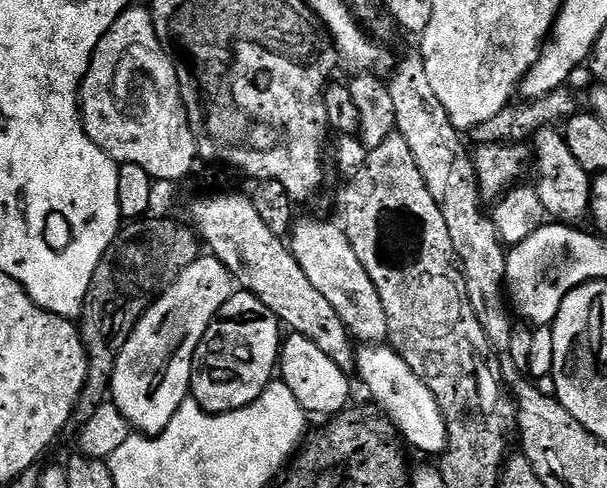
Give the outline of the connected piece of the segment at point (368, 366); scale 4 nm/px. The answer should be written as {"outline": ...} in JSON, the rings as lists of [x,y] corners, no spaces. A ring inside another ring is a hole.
{"outline":[[[366,345],[361,349],[363,351],[358,355],[358,375],[366,382],[371,397],[383,407],[381,410],[400,432],[401,438],[426,455],[441,456],[446,450],[448,433],[446,419],[442,410],[438,408],[436,397],[432,397],[432,393],[420,381],[420,377],[414,375],[412,368],[394,352],[393,347]]]}

